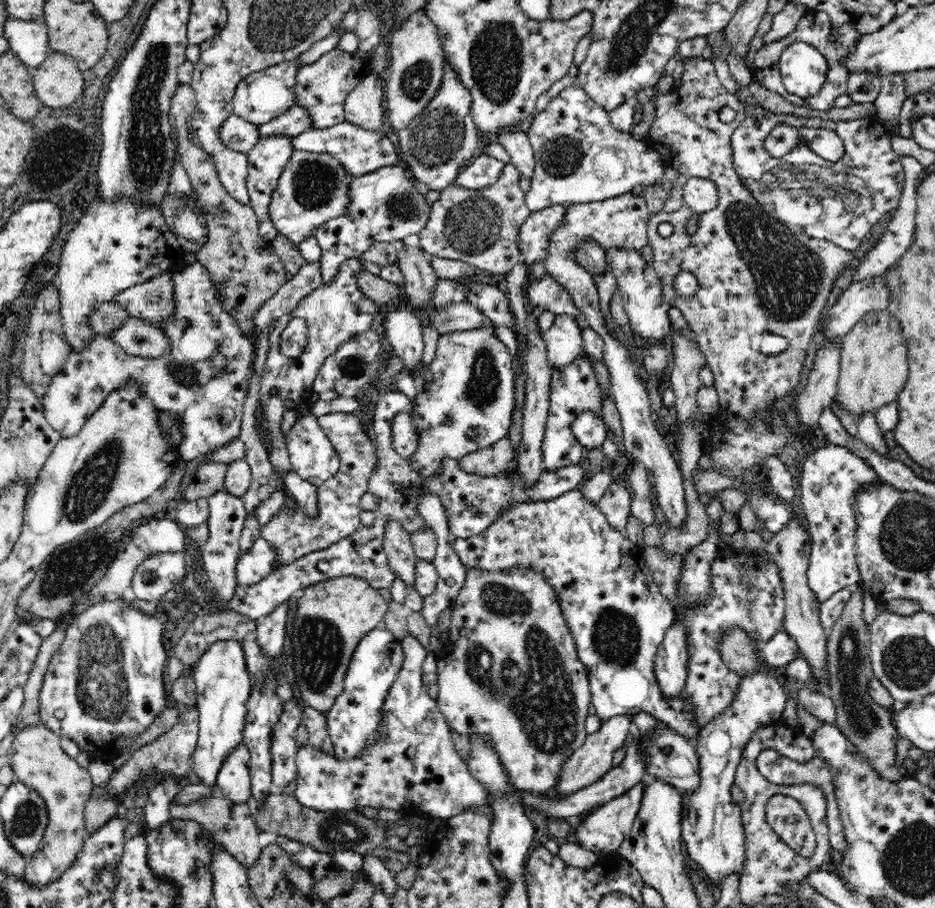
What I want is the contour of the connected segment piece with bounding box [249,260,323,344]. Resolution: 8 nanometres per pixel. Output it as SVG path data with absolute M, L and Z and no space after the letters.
M305 262L298 274L290 276L272 298L269 298L253 314L255 328L249 335L256 344L260 331L271 324L276 318L290 314L306 294L320 286L323 282L319 262Z

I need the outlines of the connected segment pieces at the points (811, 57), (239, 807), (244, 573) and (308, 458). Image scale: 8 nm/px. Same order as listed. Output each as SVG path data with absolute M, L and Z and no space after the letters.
M794 41L783 50L779 71L783 85L792 96L810 98L824 84L829 62L814 46Z
M221 794L204 796L196 802L192 802L189 806L180 806L171 802L170 814L172 819L186 820L194 819L203 826L204 830L214 836L214 840L224 846L227 852L233 856L245 867L245 870L252 868L256 864L256 860L260 858L262 848L259 844L259 831L254 823L254 816L250 812L250 807L247 802L244 804L236 804Z
M257 538L254 544L244 551L236 561L236 582L244 586L256 584L266 578L274 569L278 551L268 539Z
M313 412L298 415L296 423L285 434L289 459L298 476L318 487L336 475L339 456Z

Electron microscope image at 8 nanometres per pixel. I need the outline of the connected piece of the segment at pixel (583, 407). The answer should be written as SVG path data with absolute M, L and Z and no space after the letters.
M581 353L567 369L553 370L553 373L550 382L548 427L545 429L543 447L543 465L550 472L585 461L588 450L576 439L571 425L582 412L594 411L601 415L603 403L603 393L595 376L593 362L586 354Z

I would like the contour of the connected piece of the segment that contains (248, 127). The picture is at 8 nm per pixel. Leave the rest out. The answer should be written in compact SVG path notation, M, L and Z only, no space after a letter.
M232 115L220 126L220 139L226 147L235 152L247 154L262 138L257 136L257 124L252 124L238 115Z

